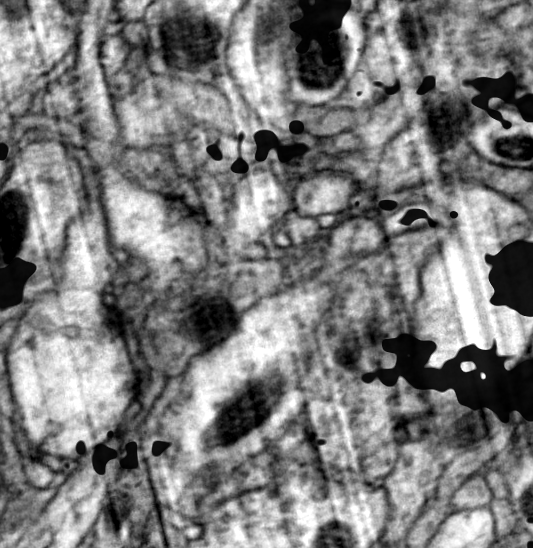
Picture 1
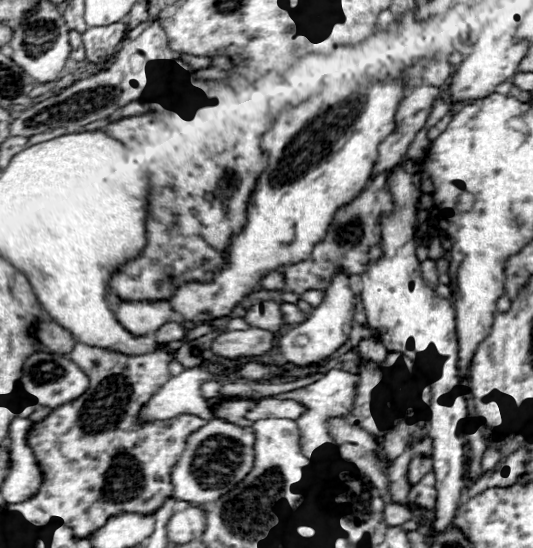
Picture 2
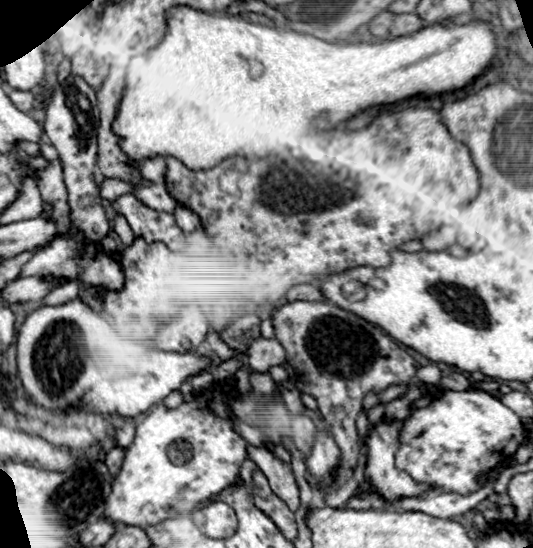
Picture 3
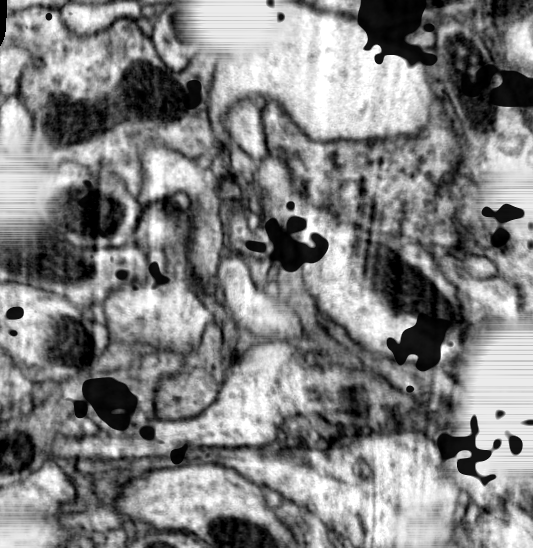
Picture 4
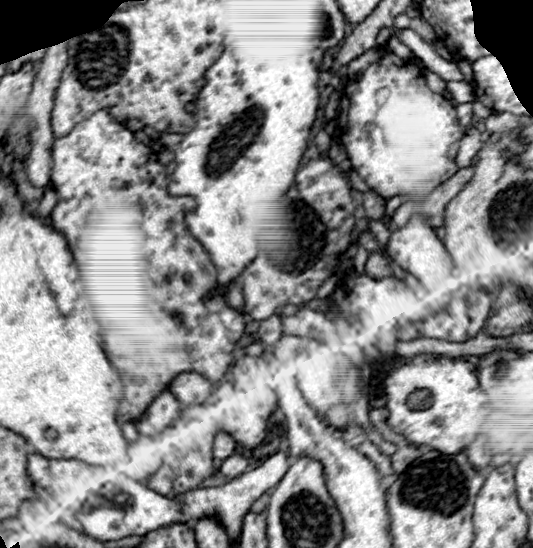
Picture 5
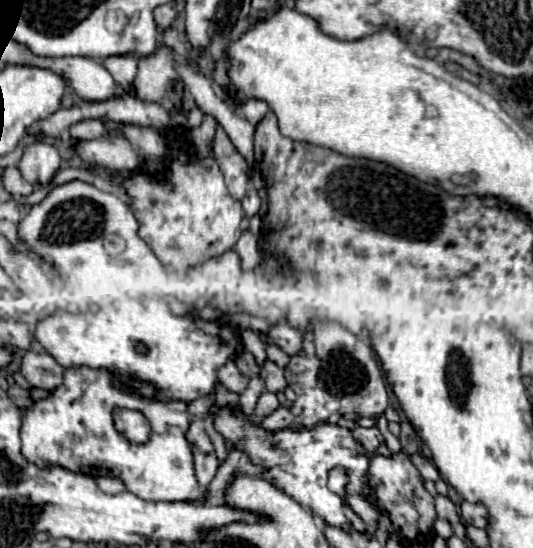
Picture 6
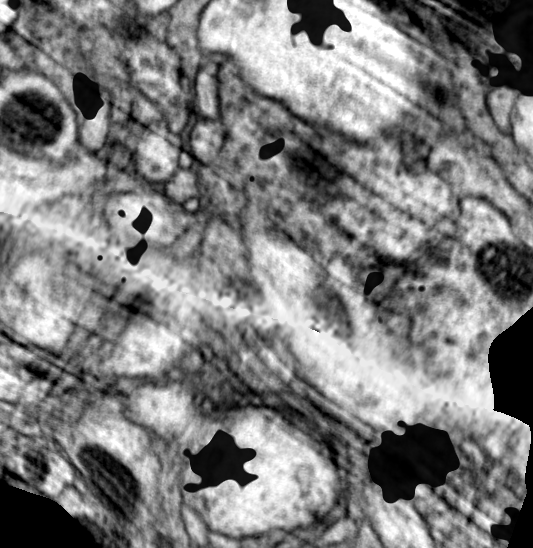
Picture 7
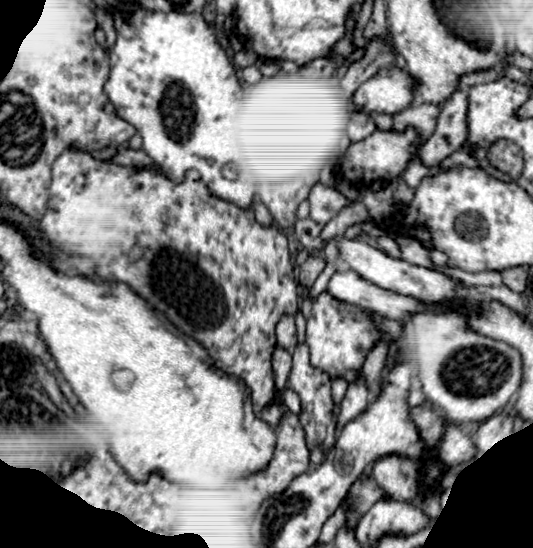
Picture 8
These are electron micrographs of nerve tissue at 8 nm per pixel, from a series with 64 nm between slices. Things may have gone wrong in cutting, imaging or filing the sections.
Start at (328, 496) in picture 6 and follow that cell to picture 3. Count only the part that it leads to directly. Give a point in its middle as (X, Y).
(383, 443)

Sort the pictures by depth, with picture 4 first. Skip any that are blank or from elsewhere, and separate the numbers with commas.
4, 2, 1, 7, 5, 8, 3, 6

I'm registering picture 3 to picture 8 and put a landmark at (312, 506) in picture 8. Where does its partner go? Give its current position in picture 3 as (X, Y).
(75, 151)

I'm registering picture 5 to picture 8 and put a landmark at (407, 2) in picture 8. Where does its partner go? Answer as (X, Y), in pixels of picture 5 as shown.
(474, 185)

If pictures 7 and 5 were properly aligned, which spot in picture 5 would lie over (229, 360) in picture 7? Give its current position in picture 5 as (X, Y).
(348, 229)

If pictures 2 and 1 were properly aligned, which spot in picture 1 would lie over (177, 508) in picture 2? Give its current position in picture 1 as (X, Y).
(358, 0)

